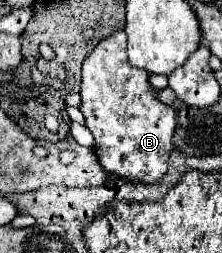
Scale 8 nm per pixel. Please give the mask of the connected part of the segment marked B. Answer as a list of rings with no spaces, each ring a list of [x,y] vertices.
[[[123,29],[105,37],[93,53],[83,63],[83,83],[81,83],[81,111],[85,115],[87,127],[95,137],[95,153],[109,173],[115,173],[129,181],[155,183],[167,171],[167,159],[173,151],[173,133],[175,133],[175,111],[161,103],[155,95],[155,89],[149,83],[149,75],[143,69],[129,65],[127,59],[127,35]]]

